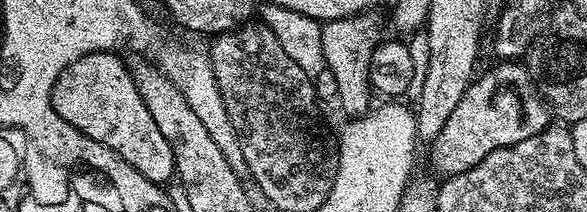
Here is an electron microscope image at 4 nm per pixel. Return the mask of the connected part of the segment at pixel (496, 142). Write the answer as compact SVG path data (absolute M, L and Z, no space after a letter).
M501 61L496 65L474 78L463 97L459 97L451 117L447 117L447 125L428 144L429 163L441 177L467 173L495 149L527 141L527 137L535 137L550 126L551 112L537 94L528 66L521 61Z

